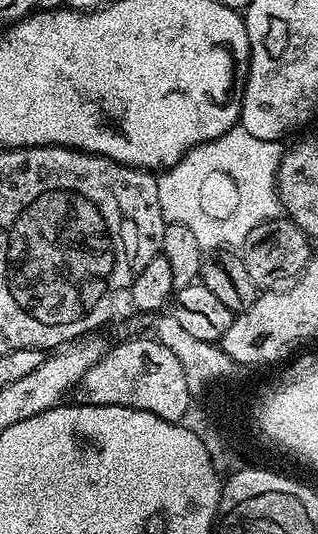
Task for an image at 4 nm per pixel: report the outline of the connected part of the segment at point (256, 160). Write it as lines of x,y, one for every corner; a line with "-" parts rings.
237,125
213,143
188,151
158,178
158,201
165,220
186,225
205,253
243,248
250,229
281,214
280,192
276,190
276,171
282,158
280,146
279,142
250,137

